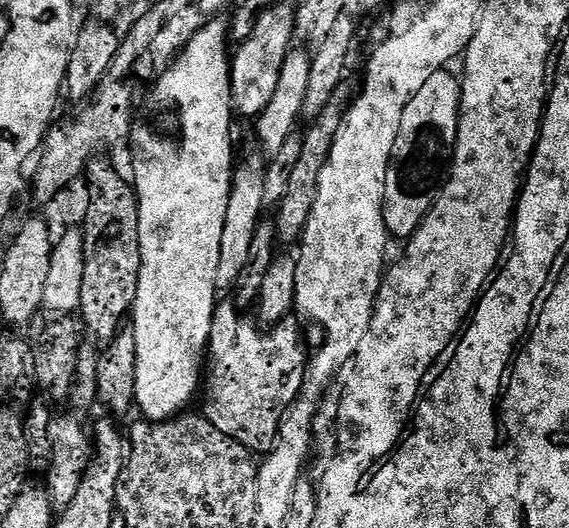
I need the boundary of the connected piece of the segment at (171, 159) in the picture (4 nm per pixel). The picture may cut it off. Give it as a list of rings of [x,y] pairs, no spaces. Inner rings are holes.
[[[220,20],[208,21],[204,27],[190,39],[187,46],[176,55],[168,69],[157,77],[158,82],[150,94],[150,102],[156,109],[164,112],[172,110],[175,107],[178,108],[181,138],[163,138],[162,135],[150,130],[146,132],[133,130],[127,139],[129,145],[132,144],[133,175],[131,174],[131,177],[134,179],[136,203],[138,203],[138,244],[140,245],[140,275],[138,276],[136,300],[130,311],[130,327],[136,337],[137,344],[135,405],[138,407],[138,410],[140,408],[141,412],[144,413],[141,415],[143,415],[145,419],[154,422],[167,422],[168,419],[177,417],[181,412],[189,409],[188,401],[190,401],[195,394],[197,397],[198,387],[202,382],[202,363],[206,358],[212,318],[216,314],[218,305],[218,298],[216,298],[218,289],[215,284],[215,277],[217,275],[218,256],[221,247],[222,226],[225,223],[227,202],[230,200],[234,165],[232,166],[231,161],[233,159],[231,157],[217,150],[212,150],[212,146],[216,146],[216,142],[234,142],[234,132],[232,132],[234,111],[232,106],[231,76],[229,74],[230,48],[228,50],[228,42],[230,43],[229,27],[225,25],[225,23],[223,26]]]

